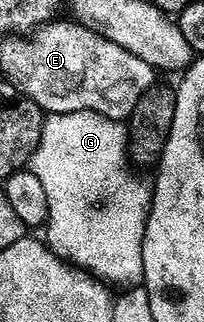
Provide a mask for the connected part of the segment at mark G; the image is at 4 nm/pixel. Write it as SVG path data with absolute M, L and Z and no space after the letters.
M80 110L49 114L42 121L36 151L27 164L32 174L43 180L43 192L47 192L49 221L44 227L43 238L49 249L113 288L140 287L145 280L143 232L147 228L153 191L150 183L129 171L129 162L131 149L126 123L96 114L94 110Z

